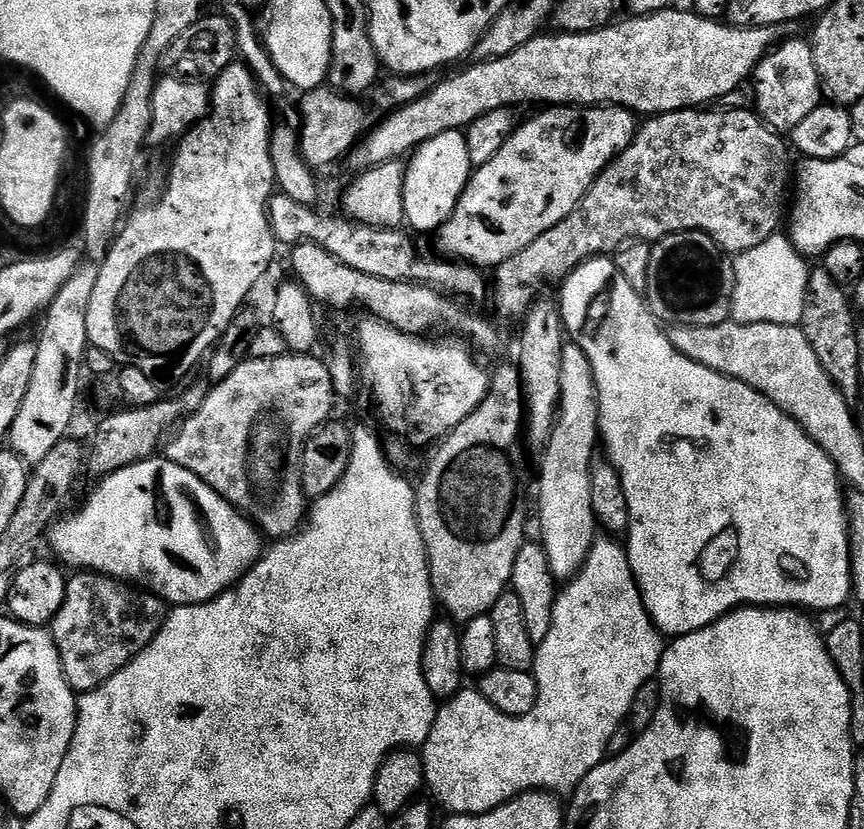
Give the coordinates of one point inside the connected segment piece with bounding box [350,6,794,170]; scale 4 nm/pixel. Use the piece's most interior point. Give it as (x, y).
(669, 61)

